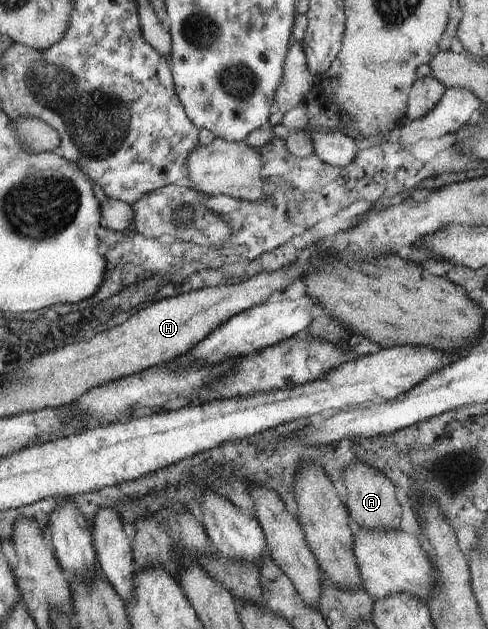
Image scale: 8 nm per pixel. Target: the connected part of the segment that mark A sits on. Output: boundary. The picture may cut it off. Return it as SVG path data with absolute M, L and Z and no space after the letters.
M356 461L354 465L348 465L341 475L344 487L347 491L345 506L355 527L366 528L367 530L391 530L400 528L402 521L402 507L394 496L394 485L390 479L380 473L378 469Z

